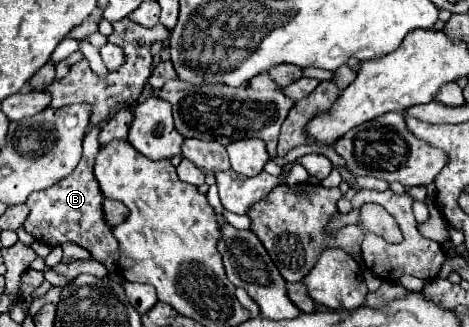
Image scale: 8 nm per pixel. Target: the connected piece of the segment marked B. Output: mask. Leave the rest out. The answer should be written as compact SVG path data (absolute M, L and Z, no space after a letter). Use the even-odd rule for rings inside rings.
M93 126L87 136L83 138L83 156L77 168L65 176L65 180L59 180L57 184L49 186L47 190L33 192L29 200L25 202L29 206L29 216L25 220L27 232L31 232L37 240L45 244L65 244L73 242L83 248L87 248L93 258L107 266L109 272L117 270L117 256L119 256L119 244L113 236L113 226L105 224L105 216L101 216L101 188L97 184L97 178L93 176L93 158L101 150L99 146L99 126Z

